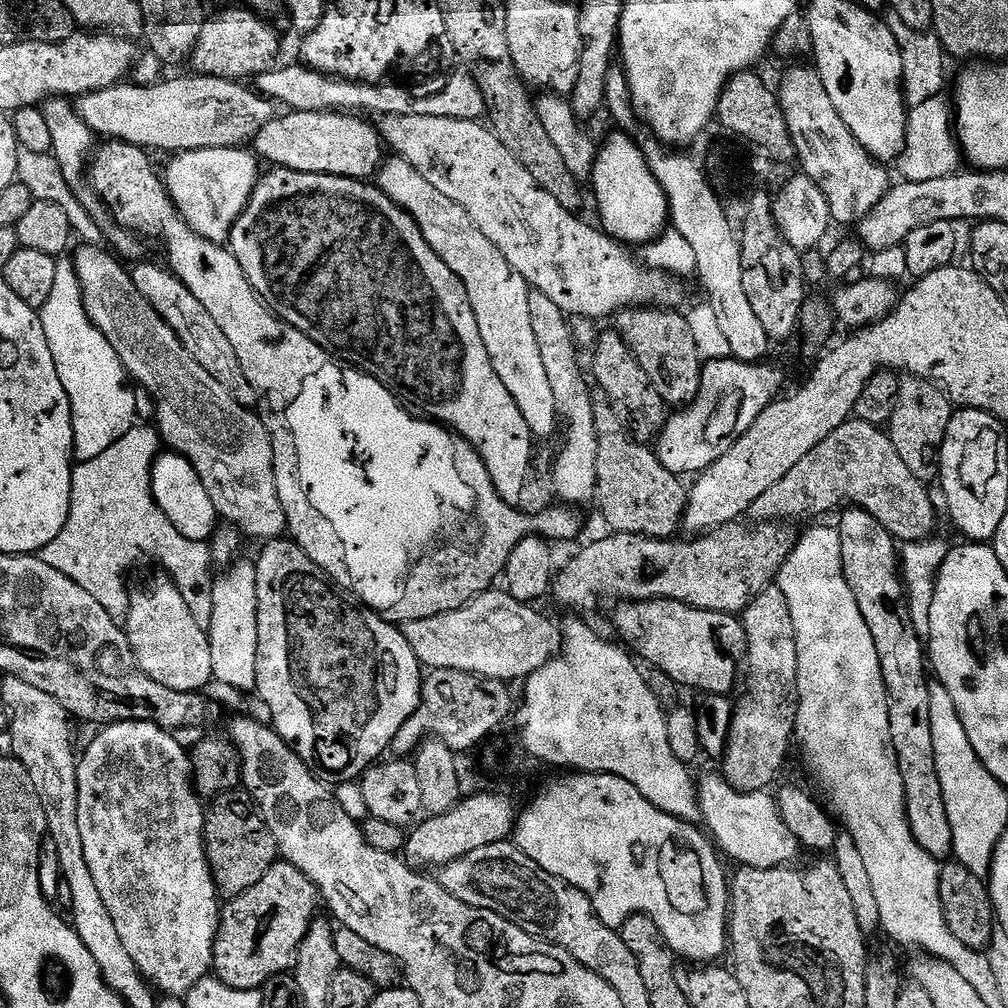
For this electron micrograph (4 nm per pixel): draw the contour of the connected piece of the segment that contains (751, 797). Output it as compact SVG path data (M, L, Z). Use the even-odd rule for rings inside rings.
M716 774L701 780L699 777L696 800L700 803L703 827L729 861L737 860L737 865L746 868L782 868L791 865L796 855L801 855L800 844L794 834L786 830L786 822L782 822L775 795L767 791L736 792L734 786L724 781L723 775Z

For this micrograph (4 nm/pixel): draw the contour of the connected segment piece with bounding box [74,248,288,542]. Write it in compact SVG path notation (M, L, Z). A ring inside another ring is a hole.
M80 248L74 255L84 305L94 326L102 330L110 346L114 346L129 377L156 399L155 423L158 425L161 441L171 451L185 456L191 462L202 478L202 486L206 486L206 494L210 494L210 502L214 502L216 515L221 521L240 529L245 537L253 536L259 542L281 539L288 532L288 519L278 498L272 439L263 420L251 407L239 404L226 390L226 386L214 379L210 370L206 370L194 358L194 354L186 350L176 331L140 293L131 271L127 267L124 269L119 264L121 261L111 251L108 252L103 252L100 248Z

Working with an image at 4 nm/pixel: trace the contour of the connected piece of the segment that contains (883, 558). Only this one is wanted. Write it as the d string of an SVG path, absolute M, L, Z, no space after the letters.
M849 507L839 513L838 531L842 542L842 570L846 582L850 586L850 594L858 602L858 610L862 610L862 618L866 618L866 626L870 626L870 638L874 638L874 646L878 650L878 662L882 666L882 678L888 695L888 713L890 714L890 738L898 758L898 770L902 774L902 790L904 791L904 809L910 830L914 834L914 842L930 854L938 862L944 862L953 855L952 831L950 818L946 818L946 802L942 798L942 782L938 782L938 766L934 754L934 734L930 726L930 700L932 688L924 677L926 672L926 644L914 634L914 626L908 609L906 587L902 579L902 565L898 555L897 541L888 530L866 510Z

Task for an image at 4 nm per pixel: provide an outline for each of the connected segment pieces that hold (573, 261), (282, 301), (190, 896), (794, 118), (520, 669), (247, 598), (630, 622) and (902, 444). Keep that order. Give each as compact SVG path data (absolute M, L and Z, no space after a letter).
M422 114L380 116L378 120L378 131L385 145L387 145L395 155L401 156L404 160L408 160L410 166L414 166L414 170L418 170L422 174L422 178L426 178L426 182L430 182L430 186L434 186L437 190L442 190L442 194L446 194L446 198L454 198L454 202L458 202L458 206L462 206L462 210L466 210L466 214L470 214L470 218L478 226L478 230L482 230L482 234L486 234L486 238L490 238L490 242L494 242L494 246L498 246L498 250L504 255L506 262L510 262L510 266L514 271L518 274L522 274L522 278L525 282L535 289L535 291L546 294L552 302L557 303L558 307L564 311L565 316L603 322L602 320L606 319L607 316L608 319L615 317L617 312L622 312L625 308L655 306L668 310L676 306L676 303L679 302L680 288L676 284L671 284L671 282L676 282L669 279L665 273L658 272L655 268L645 266L637 257L636 261L635 258L628 253L631 251L613 240L607 232L601 230L599 227L596 227L597 229L591 228L586 221L579 220L581 217L577 215L577 213L566 210L566 206L561 206L551 194L546 194L546 190L542 190L538 186L538 182L534 182L530 170L526 170L526 166L522 166L522 162L518 162L518 158L514 158L514 154L510 154L510 150L506 150L506 146L502 146L502 142L498 142L498 138L492 133L491 127L485 126L480 120L438 118L437 116L423 116Z
M273 167L271 171L269 176L268 173L261 175L256 189L252 191L248 207L237 218L230 237L230 250L234 254L234 258L238 258L238 266L242 266L252 289L281 320L298 329L302 334L308 335L333 357L347 362L357 370L366 370L367 375L373 376L379 384L383 384L405 405L411 406L413 409L421 408L424 411L421 413L425 417L447 426L464 439L484 460L500 497L508 504L519 505L521 503L519 500L524 496L524 483L528 480L528 467L532 464L534 437L530 426L526 426L526 418L522 416L522 410L518 410L518 402L512 397L510 390L506 390L506 386L502 386L502 378L498 378L498 374L490 362L490 354L482 342L482 334L478 330L478 322L474 318L472 303L466 294L466 286L460 281L458 274L454 274L454 270L450 270L450 266L446 266L446 262L442 262L442 258L438 258L438 254L428 245L412 215L402 211L389 196L380 191L379 187L363 180L348 180L345 176L295 172L289 168L278 167Z
M119 720L117 724L101 727L97 732L100 733L89 742L88 749L82 752L76 766L78 834L82 834L82 850L86 854L86 866L90 866L90 874L98 886L98 894L102 894L102 902L106 902L106 910L110 910L110 918L114 918L114 927L118 929L118 935L122 938L122 946L126 946L126 951L134 958L136 969L144 973L157 989L160 987L164 996L184 998L195 984L212 972L212 947L218 934L222 911L222 900L218 895L216 879L212 876L212 865L208 863L204 845L206 808L205 805L200 805L202 800L194 787L190 752L177 744L169 729L159 728L155 722Z
M800 62L788 66L784 77L780 80L778 95L782 114L790 130L790 138L794 138L796 160L801 164L803 175L809 176L826 194L826 202L830 206L833 221L839 224L859 225L878 202L887 194L890 187L888 172L883 163L872 159L872 156L850 134L850 126L842 122L842 114L834 110L834 102L830 102L830 94L826 94L826 86L822 82L815 67Z
M507 590L496 591L475 596L458 610L404 623L406 642L425 669L462 670L505 682L524 682L556 659L562 643L561 629L535 612L531 603L516 601Z
M237 559L227 565L224 577L212 589L212 626L207 629L212 659L212 678L217 684L252 694L256 692L258 662L258 574L251 559Z
M659 598L620 602L615 608L612 624L621 636L619 639L648 666L662 670L662 674L670 674L681 689L693 688L699 694L728 696L736 679L737 684L741 679L748 643L744 625L736 616L698 610L677 600Z
M905 375L900 381L894 414L886 425L886 431L897 454L906 462L910 474L925 482L935 481L940 474L940 447L946 438L954 405L944 393L917 376Z

